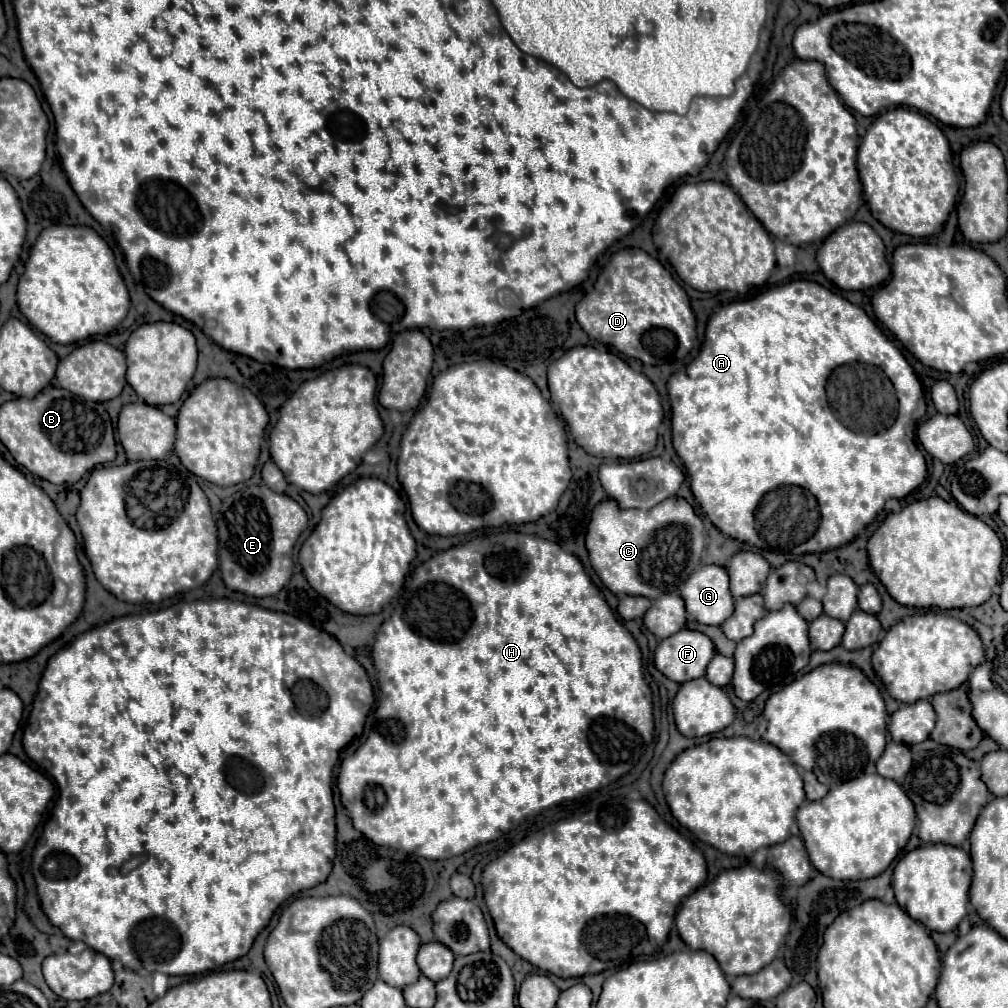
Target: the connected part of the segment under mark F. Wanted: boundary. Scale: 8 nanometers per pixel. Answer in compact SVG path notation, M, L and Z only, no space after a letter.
M683 629L667 639L663 639L657 649L655 649L655 667L669 679L677 681L677 683L685 683L687 679L697 679L705 675L705 669L711 661L711 657L715 655L715 645L713 641L699 633L699 631L691 631L691 629Z

